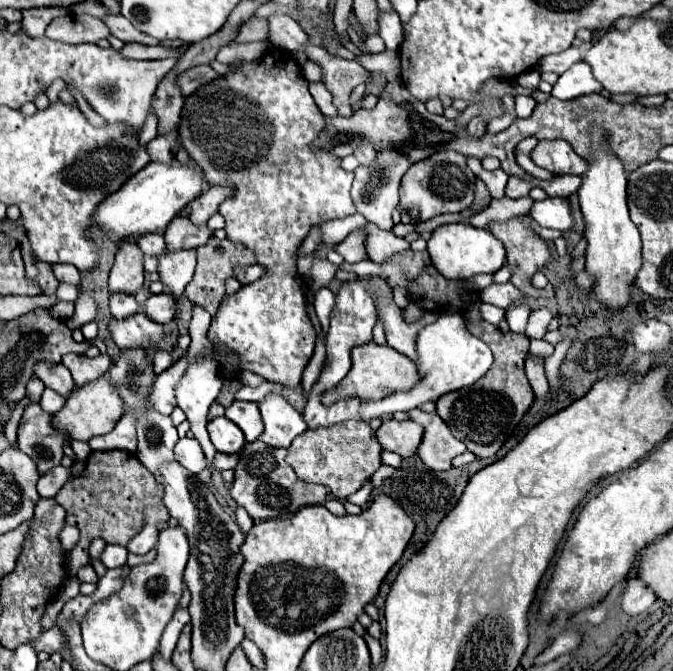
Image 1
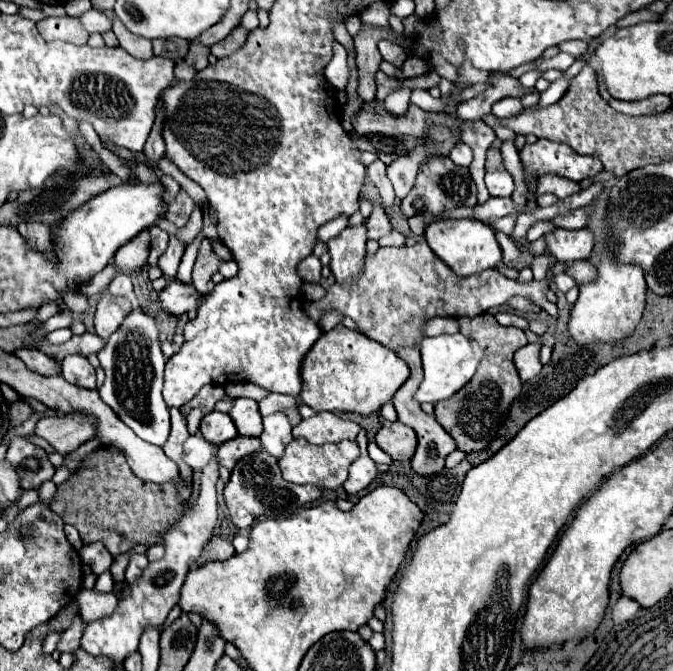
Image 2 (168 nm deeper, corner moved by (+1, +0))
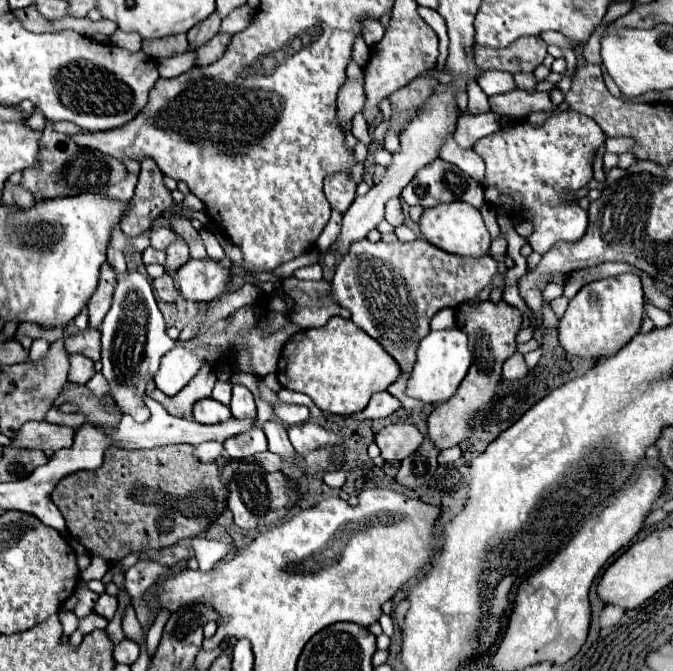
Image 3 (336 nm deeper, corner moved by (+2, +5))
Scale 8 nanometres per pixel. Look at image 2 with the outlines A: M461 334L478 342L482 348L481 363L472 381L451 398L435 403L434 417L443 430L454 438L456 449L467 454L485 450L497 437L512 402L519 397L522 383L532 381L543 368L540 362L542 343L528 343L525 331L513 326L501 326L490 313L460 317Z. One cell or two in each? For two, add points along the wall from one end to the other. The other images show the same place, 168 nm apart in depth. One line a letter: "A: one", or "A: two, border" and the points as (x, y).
A: two, border (527, 344), (524, 344), (512, 357), (514, 368), (518, 373), (521, 383)

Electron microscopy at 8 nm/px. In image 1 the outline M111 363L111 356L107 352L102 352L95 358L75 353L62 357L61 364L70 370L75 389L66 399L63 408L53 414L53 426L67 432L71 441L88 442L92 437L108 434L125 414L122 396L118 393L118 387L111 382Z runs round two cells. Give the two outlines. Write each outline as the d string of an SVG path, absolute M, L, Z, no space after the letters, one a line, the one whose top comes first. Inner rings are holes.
M102 352L95 358L85 354L68 353L62 357L61 364L66 366L71 372L75 387L85 386L109 371L111 366L111 356L107 352Z
M107 371L85 386L75 387L63 408L53 414L53 426L55 429L67 432L71 441L88 442L92 437L108 434L114 429L125 414L123 403L118 387L111 382L110 372Z

